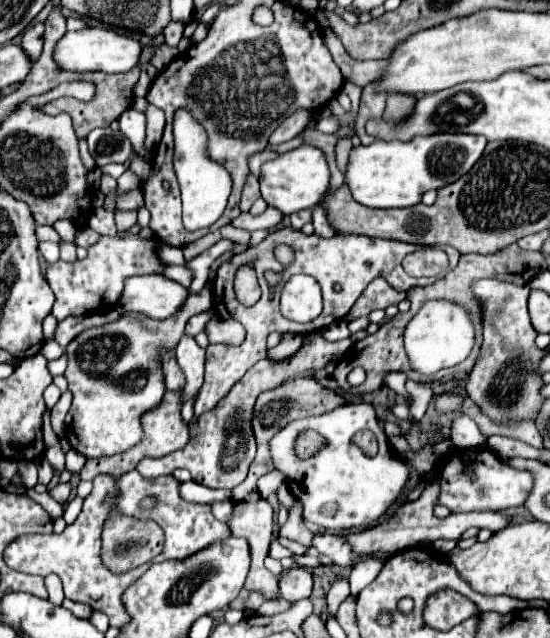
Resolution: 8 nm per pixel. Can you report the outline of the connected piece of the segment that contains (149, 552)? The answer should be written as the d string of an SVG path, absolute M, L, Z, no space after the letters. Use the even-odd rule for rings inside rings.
M112 514L110 522L106 522L106 530L102 532L104 546L104 562L120 572L130 570L130 566L140 566L152 560L164 546L164 532L156 522L138 522L132 518L122 518L120 514ZM128 540L146 540L142 548L132 548L122 556L114 554L114 548Z

